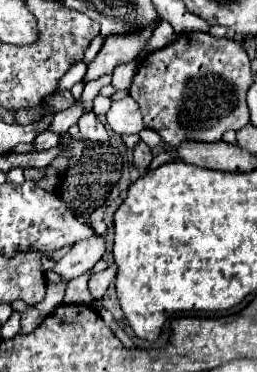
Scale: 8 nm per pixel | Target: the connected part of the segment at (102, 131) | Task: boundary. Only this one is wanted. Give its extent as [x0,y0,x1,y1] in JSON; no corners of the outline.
[79,113,107,141]

